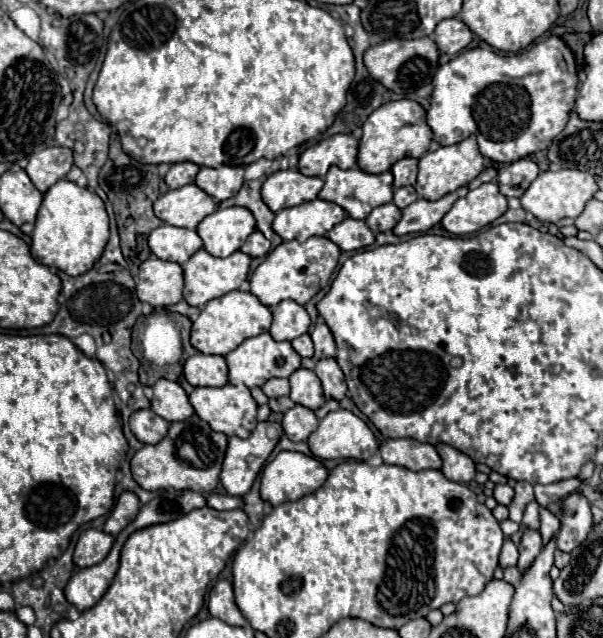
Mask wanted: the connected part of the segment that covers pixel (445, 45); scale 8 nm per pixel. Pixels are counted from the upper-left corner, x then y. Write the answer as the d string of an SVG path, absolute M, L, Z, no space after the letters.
M457 17L441 21L433 33L433 41L437 43L439 51L447 55L457 55L471 43L471 39L473 39L471 29Z

